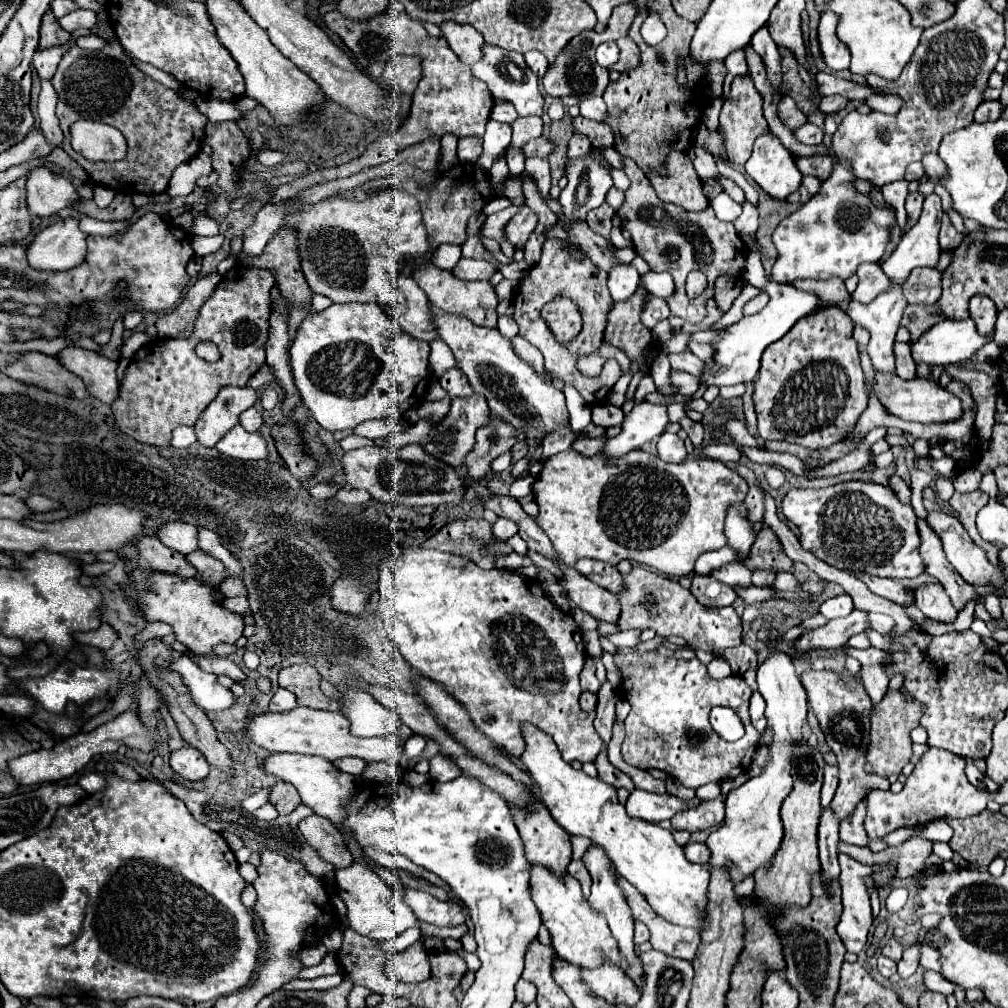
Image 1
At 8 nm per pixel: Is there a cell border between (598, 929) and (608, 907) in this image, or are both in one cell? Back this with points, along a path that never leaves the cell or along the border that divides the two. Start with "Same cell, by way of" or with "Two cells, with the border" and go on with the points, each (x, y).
Two cells, with the border (588, 899), (590, 908), (597, 915), (602, 915), (603, 919), (608, 923), (611, 939), (615, 940), (619, 955), (627, 963), (625, 971)

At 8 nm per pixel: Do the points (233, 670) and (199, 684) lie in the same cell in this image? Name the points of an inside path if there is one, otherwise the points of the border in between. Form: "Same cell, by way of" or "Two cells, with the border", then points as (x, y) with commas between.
Two cells, with the border (194, 657), (195, 663), (198, 663), (198, 666), (201, 666), (206, 672), (215, 674), (217, 677)

